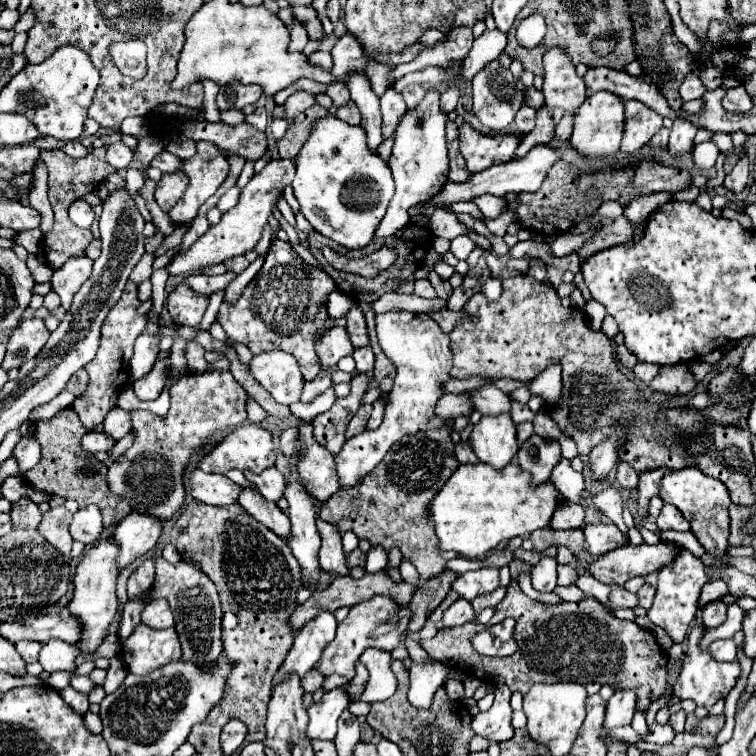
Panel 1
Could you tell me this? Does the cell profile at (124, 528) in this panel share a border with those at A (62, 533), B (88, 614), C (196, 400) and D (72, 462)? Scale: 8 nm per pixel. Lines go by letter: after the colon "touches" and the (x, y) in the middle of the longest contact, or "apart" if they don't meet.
A: apart
B: touches (119, 551)
C: touches (149, 514)
D: touches (121, 520)

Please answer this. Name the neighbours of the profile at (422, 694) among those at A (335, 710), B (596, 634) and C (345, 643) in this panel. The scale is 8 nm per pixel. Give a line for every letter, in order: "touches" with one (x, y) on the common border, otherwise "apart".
A: apart
B: touches (440, 661)
C: touches (420, 663)

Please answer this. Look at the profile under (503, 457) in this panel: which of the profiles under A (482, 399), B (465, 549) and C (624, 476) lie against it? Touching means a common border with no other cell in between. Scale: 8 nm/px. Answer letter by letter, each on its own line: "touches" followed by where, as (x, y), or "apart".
A: touches (495, 414)
B: touches (496, 468)
C: apart

